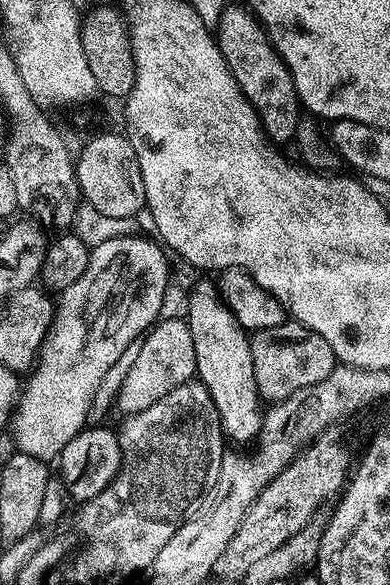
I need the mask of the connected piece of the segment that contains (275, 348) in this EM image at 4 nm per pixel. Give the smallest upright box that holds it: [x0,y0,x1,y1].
[250,321,337,401]

